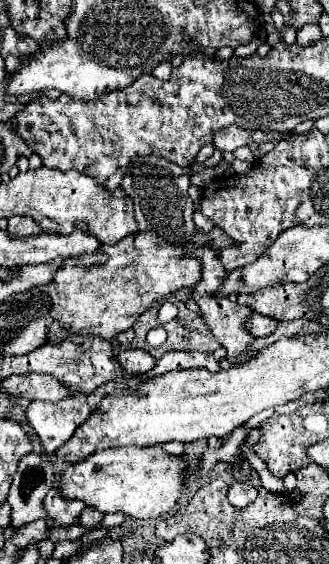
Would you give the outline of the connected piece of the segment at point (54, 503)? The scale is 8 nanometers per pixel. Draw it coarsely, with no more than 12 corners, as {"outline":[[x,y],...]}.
{"outline":[[56,488],[44,498],[54,526],[72,526],[84,510],[80,500],[64,500]]}

